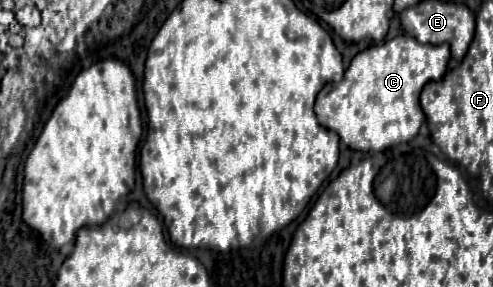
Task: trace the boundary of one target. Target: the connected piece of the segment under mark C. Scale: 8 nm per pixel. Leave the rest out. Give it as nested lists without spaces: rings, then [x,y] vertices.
[[[398,35],[394,39],[384,41],[382,45],[370,45],[368,49],[354,55],[340,83],[326,85],[318,93],[314,113],[326,129],[336,131],[340,139],[350,149],[356,149],[356,151],[382,151],[382,149],[388,149],[390,145],[410,141],[426,119],[420,109],[418,95],[428,81],[438,81],[446,75],[448,59],[450,59],[448,45],[424,45],[410,35]]]

